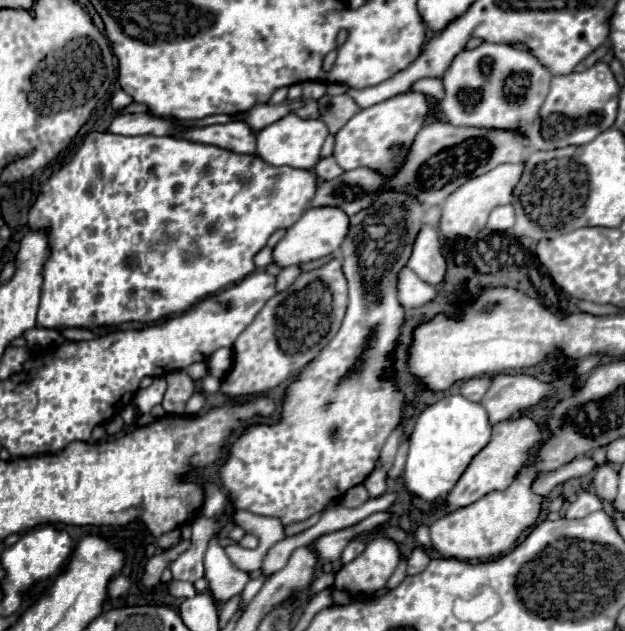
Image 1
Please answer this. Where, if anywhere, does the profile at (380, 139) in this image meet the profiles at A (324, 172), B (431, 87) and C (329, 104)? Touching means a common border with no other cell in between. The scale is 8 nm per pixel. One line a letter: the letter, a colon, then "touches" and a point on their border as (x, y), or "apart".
A: touches (338, 163)
B: touches (421, 93)
C: touches (346, 121)

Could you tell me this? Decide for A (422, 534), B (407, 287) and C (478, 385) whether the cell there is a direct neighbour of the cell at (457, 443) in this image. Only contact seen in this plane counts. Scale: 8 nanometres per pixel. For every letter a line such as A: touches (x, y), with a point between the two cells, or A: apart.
A: apart
B: apart
C: touches (469, 399)

